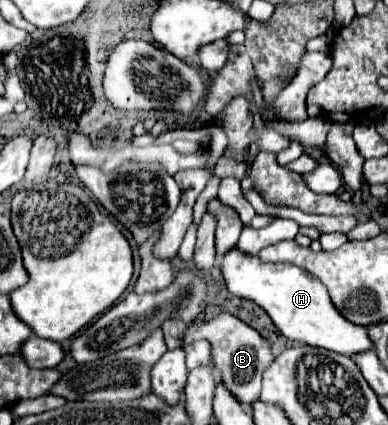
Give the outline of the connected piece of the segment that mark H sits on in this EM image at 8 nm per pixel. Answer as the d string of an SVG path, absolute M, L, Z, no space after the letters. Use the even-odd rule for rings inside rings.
M233 247L227 251L227 255L221 257L219 269L229 293L259 305L287 339L343 355L371 349L367 329L353 325L343 315L339 315L329 299L325 285L301 267L289 263L263 263L259 255L247 255L239 247Z

